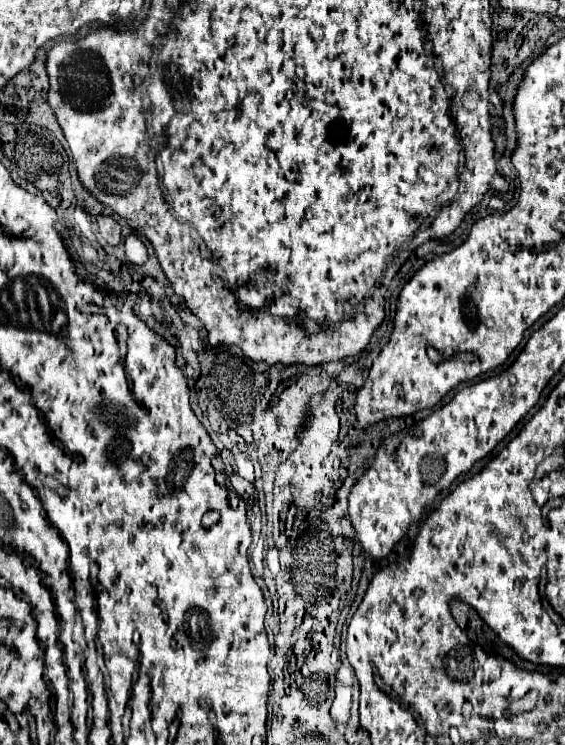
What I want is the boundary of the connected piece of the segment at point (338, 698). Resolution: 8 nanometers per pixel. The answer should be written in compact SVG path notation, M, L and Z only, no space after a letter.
M339 681L335 683L335 699L331 705L331 717L337 727L345 727L351 715L351 687L343 687Z

